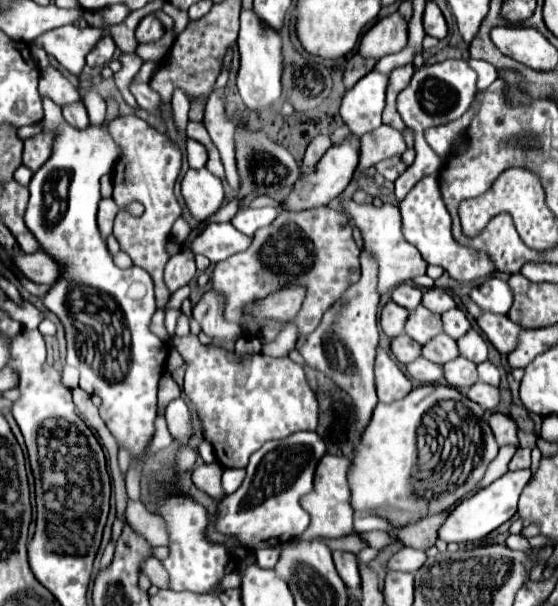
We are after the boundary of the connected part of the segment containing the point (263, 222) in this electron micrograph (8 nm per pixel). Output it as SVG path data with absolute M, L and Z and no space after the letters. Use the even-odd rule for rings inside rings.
M245 207L245 209L237 211L237 215L231 219L231 223L235 229L239 229L241 233L251 237L257 229L271 225L275 221L275 217L277 217L275 207L259 207L259 209Z

